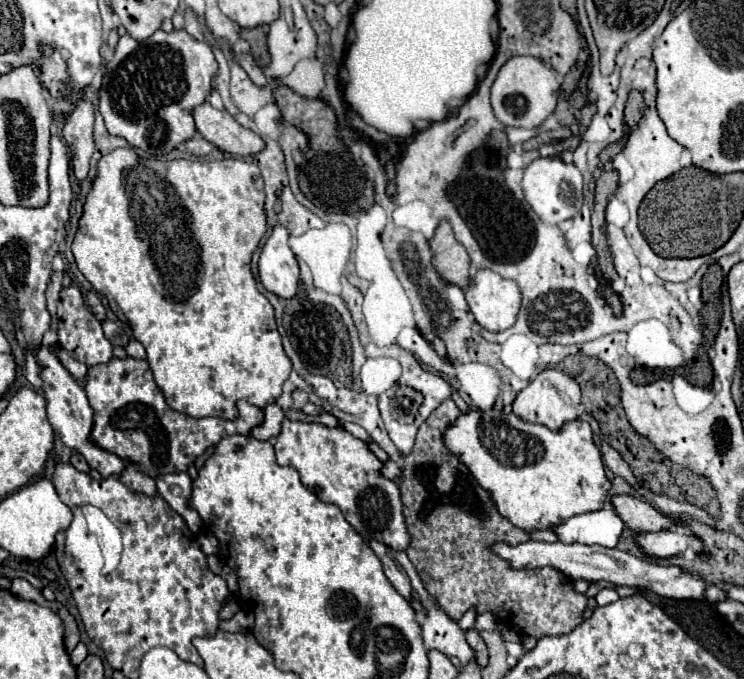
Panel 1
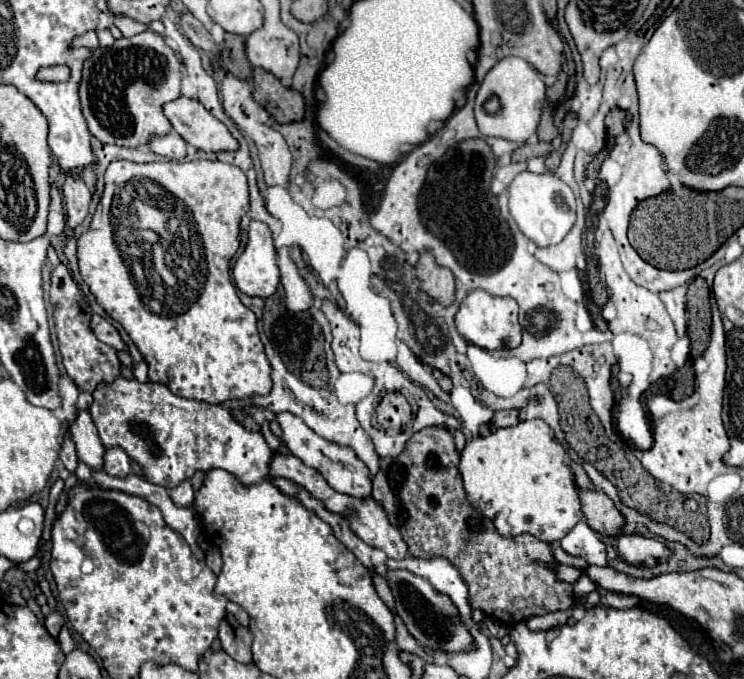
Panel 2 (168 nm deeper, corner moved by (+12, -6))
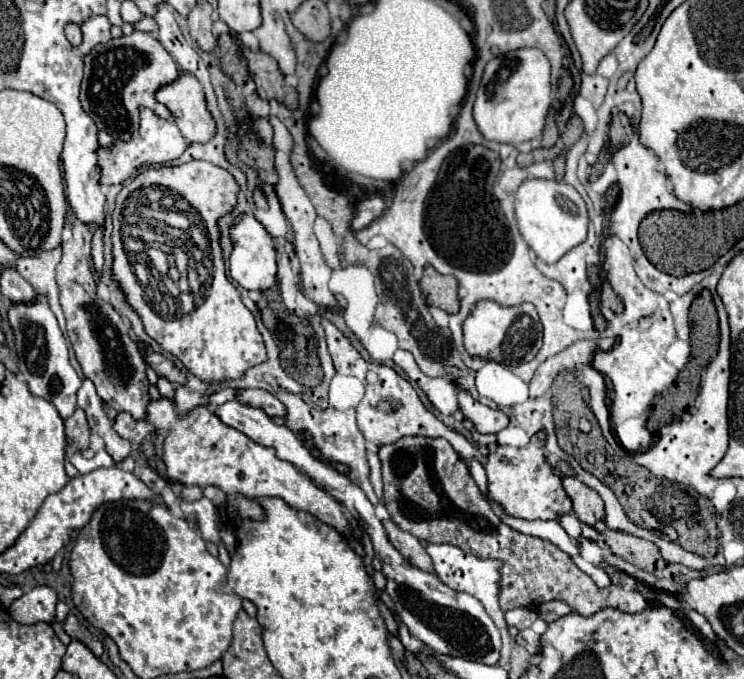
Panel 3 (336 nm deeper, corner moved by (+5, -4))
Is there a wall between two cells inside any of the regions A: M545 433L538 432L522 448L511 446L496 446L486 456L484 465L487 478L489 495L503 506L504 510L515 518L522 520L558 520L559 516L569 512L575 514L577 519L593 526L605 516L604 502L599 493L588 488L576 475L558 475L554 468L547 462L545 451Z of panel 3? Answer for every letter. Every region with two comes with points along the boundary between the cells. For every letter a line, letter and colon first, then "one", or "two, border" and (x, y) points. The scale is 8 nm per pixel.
A: two, border (560, 475), (562, 487), (570, 499), (572, 511)

